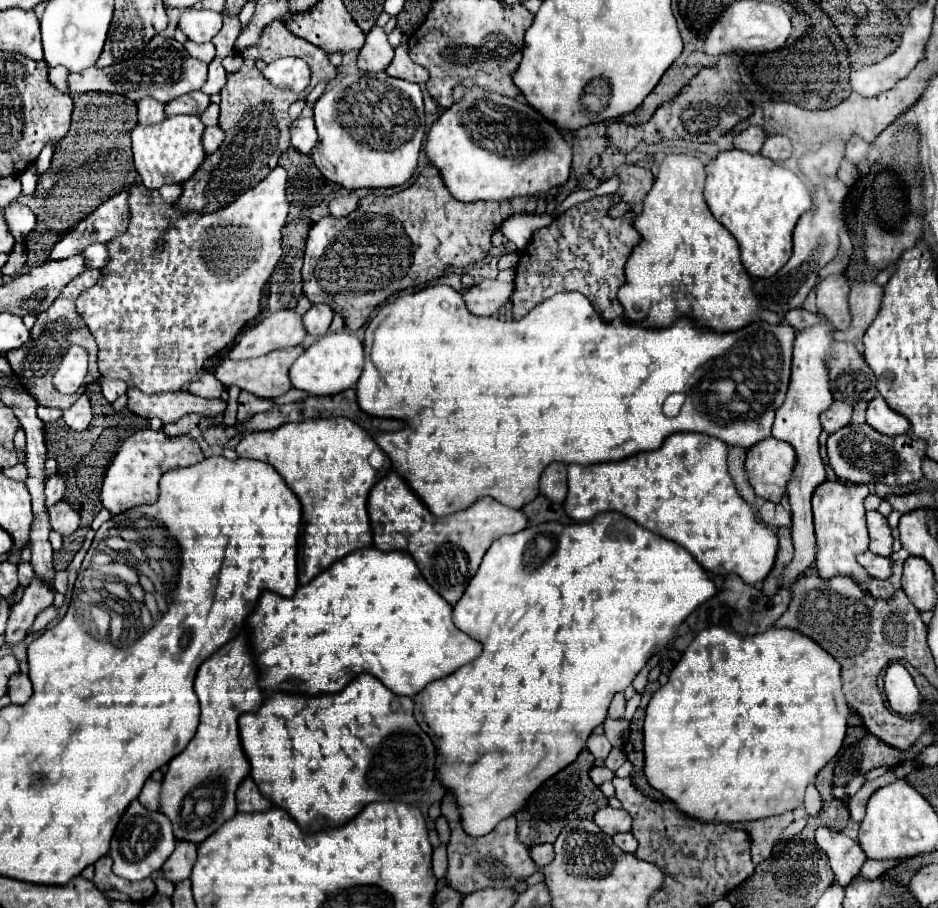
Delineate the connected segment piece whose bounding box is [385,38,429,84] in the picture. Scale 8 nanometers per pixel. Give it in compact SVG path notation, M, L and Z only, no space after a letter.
M403 38L403 42L397 46L395 58L393 58L393 62L387 66L385 72L391 74L393 78L401 78L401 80L417 82L417 84L423 84L423 82L427 82L427 78L429 78L429 72L427 72L423 66L415 64L415 62L409 58L409 54L407 54L407 38Z

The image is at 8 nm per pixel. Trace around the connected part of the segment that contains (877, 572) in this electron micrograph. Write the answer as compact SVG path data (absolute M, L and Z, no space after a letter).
M863 552L857 556L857 562L867 570L867 574L871 578L881 578L887 580L891 576L891 560L889 558L881 558L877 554L871 552Z

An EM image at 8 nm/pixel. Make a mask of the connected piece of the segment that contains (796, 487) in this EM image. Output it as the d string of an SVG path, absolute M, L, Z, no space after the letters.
M821 318L817 326L811 326L809 330L803 330L795 338L795 350L793 350L793 366L791 366L791 382L787 390L787 398L781 404L781 408L775 410L775 424L773 424L773 438L785 440L795 450L795 470L787 484L787 498L791 504L791 536L795 546L793 562L783 570L781 574L781 588L791 586L811 564L817 556L817 540L815 540L815 528L813 528L813 512L811 512L811 494L813 490L825 480L825 468L819 456L819 434L821 434L821 422L819 414L827 410L833 402L833 396L829 392L829 378L825 372L825 356L829 354L829 348L833 344L833 326Z

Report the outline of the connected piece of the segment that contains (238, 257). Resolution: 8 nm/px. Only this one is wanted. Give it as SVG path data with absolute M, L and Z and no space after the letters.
M277 166L255 188L251 188L249 192L239 196L235 202L227 204L223 210L215 210L211 214L181 212L181 210L177 210L177 204L163 202L157 190L149 190L141 182L131 186L127 202L129 202L129 212L131 212L129 228L127 228L127 232L123 236L117 236L111 242L107 242L109 262L101 270L101 278L95 282L95 286L91 286L91 288L87 288L87 290L83 290L79 294L79 298L77 298L77 312L79 312L79 316L85 322L85 326L91 330L91 334L97 340L97 346L99 346L99 372L101 372L101 376L123 380L129 388L137 386L137 390L141 390L145 394L181 390L185 384L189 384L197 376L197 372L203 368L207 358L215 356L229 342L233 342L233 338L243 330L243 326L247 322L251 322L253 318L257 318L259 312L261 312L263 288L269 282L269 278L271 278L271 274L273 274L273 270L275 270L275 266L277 266L277 262L281 258L281 228L285 226L285 218L287 218L287 212L289 212L289 202L287 202L287 172L281 166Z

